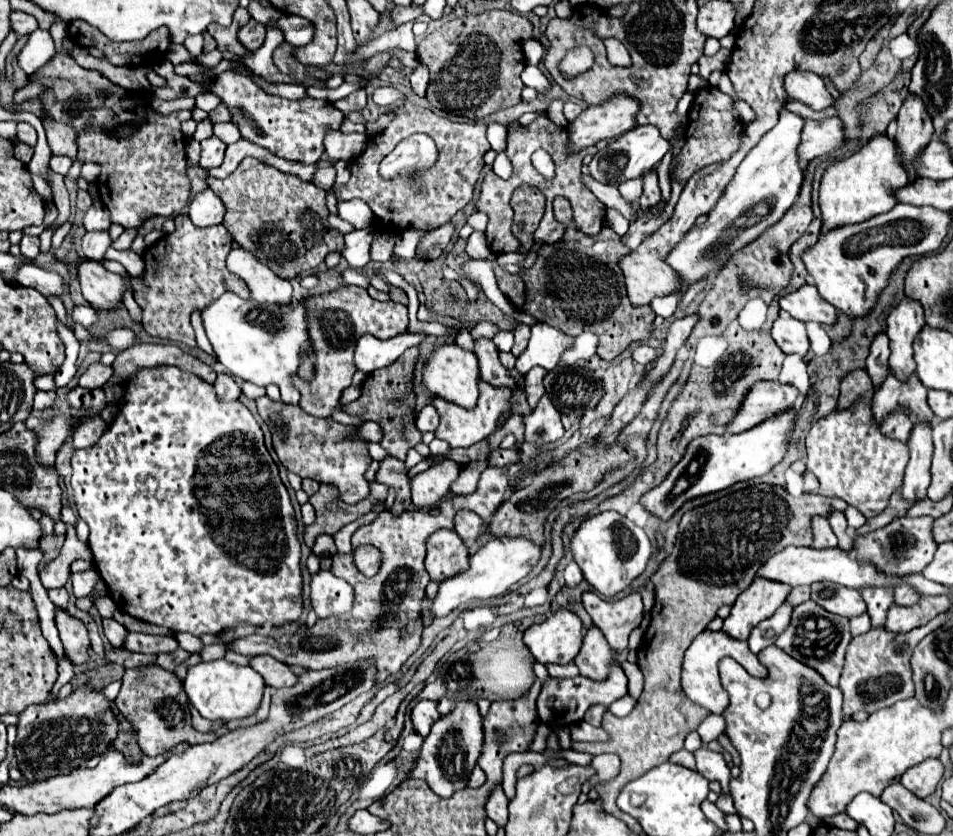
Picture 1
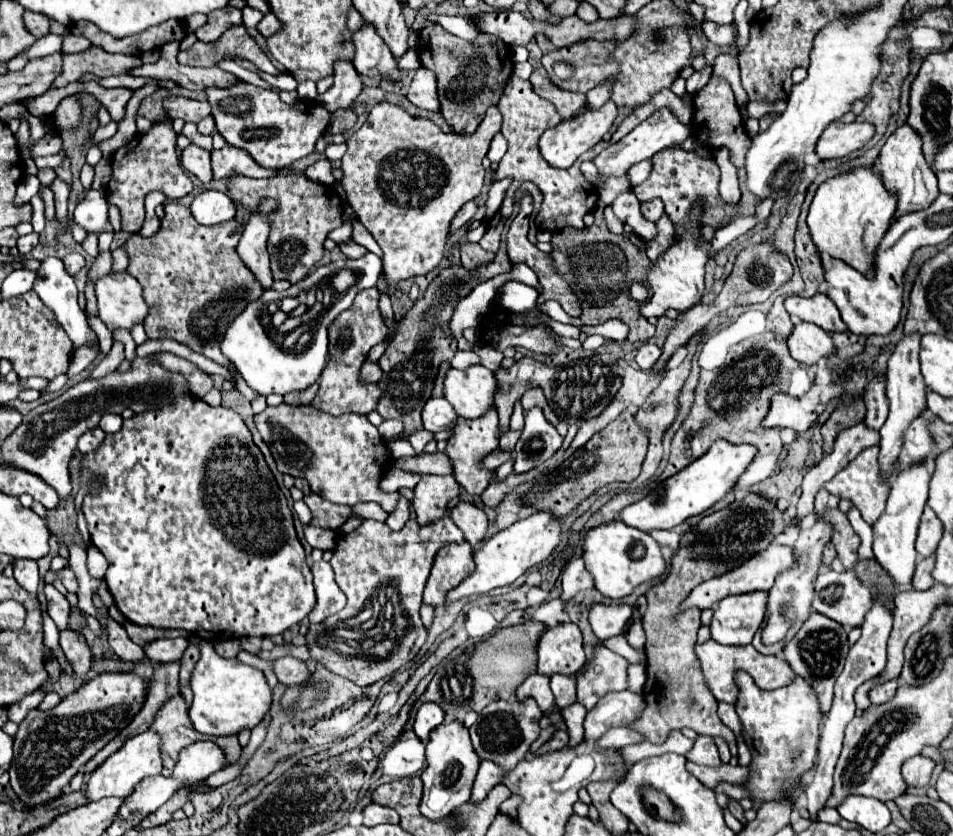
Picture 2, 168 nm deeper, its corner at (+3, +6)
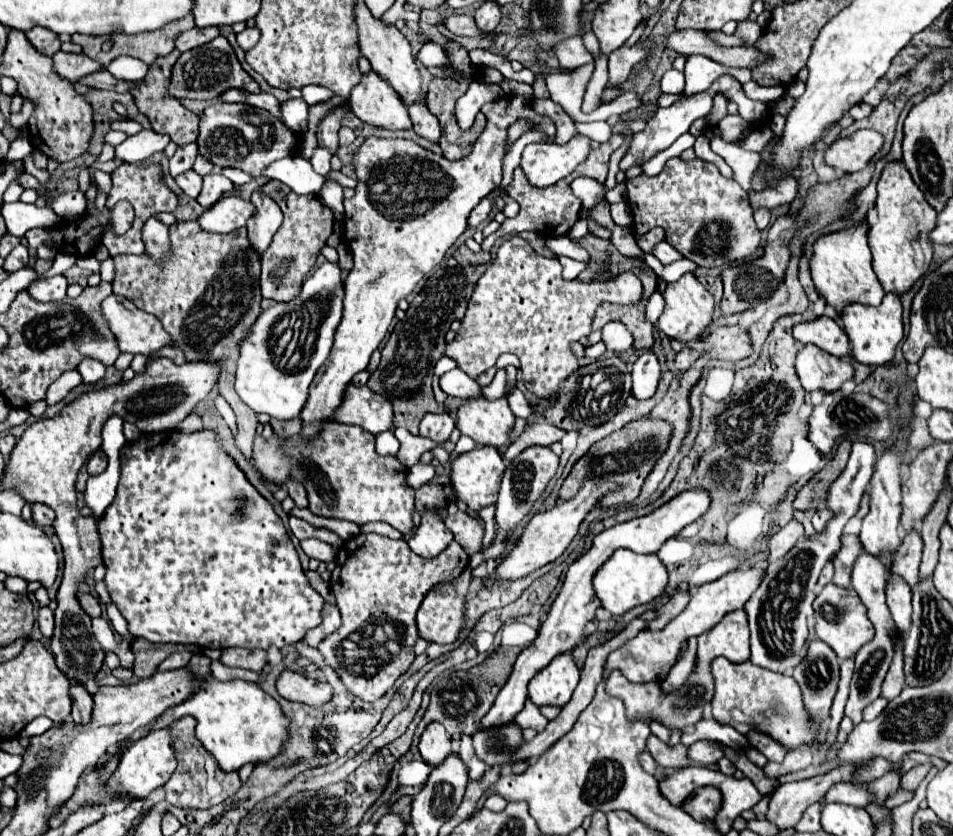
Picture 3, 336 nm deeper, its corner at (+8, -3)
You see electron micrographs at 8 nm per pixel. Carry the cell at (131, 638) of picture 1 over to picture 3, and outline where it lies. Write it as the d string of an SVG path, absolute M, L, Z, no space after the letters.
M177 652L177 654L171 654L169 658L165 658L165 660L163 660L163 662L157 666L157 672L167 672L167 670L185 668L191 656L193 656L191 652Z

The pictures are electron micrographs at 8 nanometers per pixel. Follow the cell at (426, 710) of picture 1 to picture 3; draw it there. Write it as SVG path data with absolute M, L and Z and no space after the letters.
M431 722L421 738L419 738L419 752L429 766L439 766L451 754L451 742L445 728L437 722Z

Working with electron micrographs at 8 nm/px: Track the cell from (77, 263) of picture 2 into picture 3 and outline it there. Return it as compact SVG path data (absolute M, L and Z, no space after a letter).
M53 276L53 278L43 278L35 284L31 284L27 290L33 298L41 300L41 302L59 302L67 296L67 278L65 276Z

